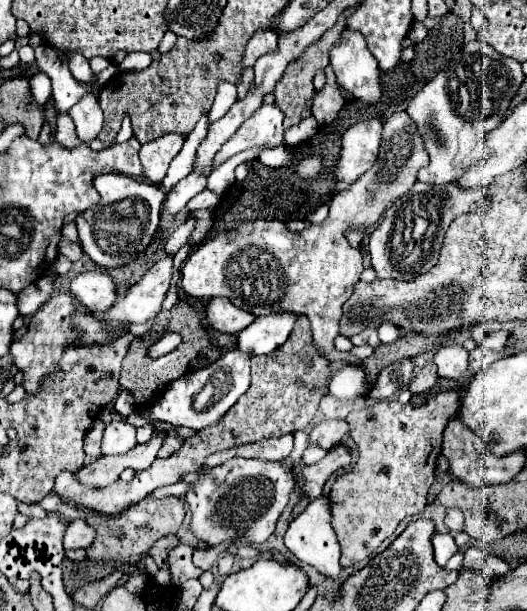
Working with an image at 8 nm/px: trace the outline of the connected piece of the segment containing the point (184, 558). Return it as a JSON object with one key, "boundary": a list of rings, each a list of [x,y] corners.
{"boundary":[[[184,543],[176,545],[174,549],[168,549],[166,563],[170,567],[170,577],[172,577],[174,585],[182,585],[184,581],[188,581],[192,577],[194,579],[200,577],[202,569],[192,565],[192,551],[194,549],[190,545],[184,545]]]}

